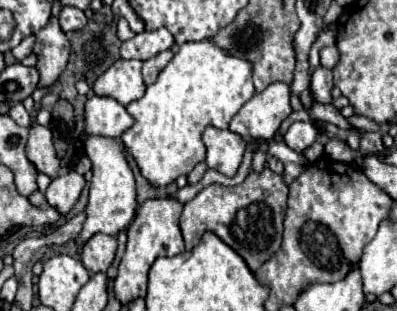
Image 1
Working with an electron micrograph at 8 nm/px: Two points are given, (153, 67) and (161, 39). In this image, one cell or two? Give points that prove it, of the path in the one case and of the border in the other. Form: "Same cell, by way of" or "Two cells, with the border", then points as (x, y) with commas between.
Two cells, with the border (143, 61), (153, 58), (154, 56), (156, 56), (156, 54), (159, 54), (160, 52), (165, 52), (166, 50), (171, 49)

